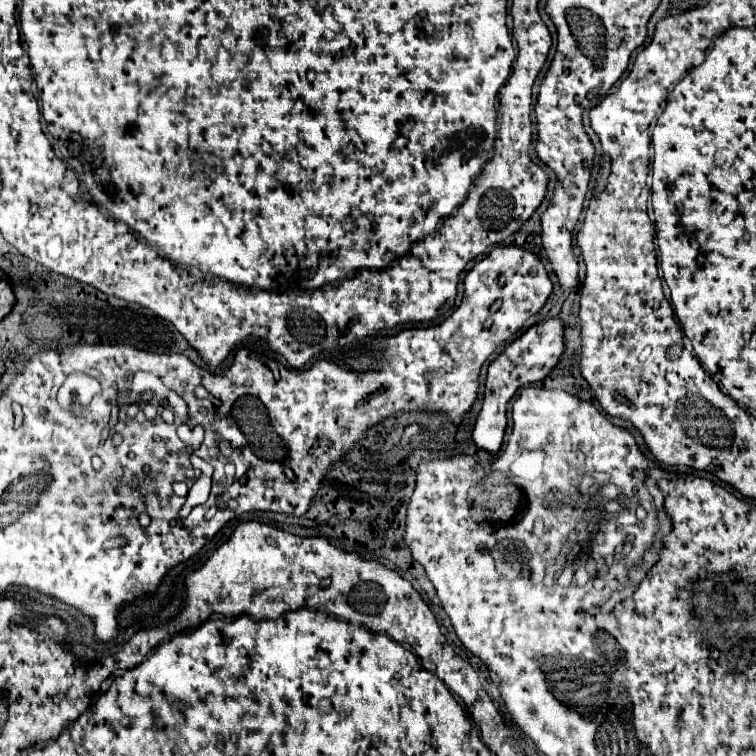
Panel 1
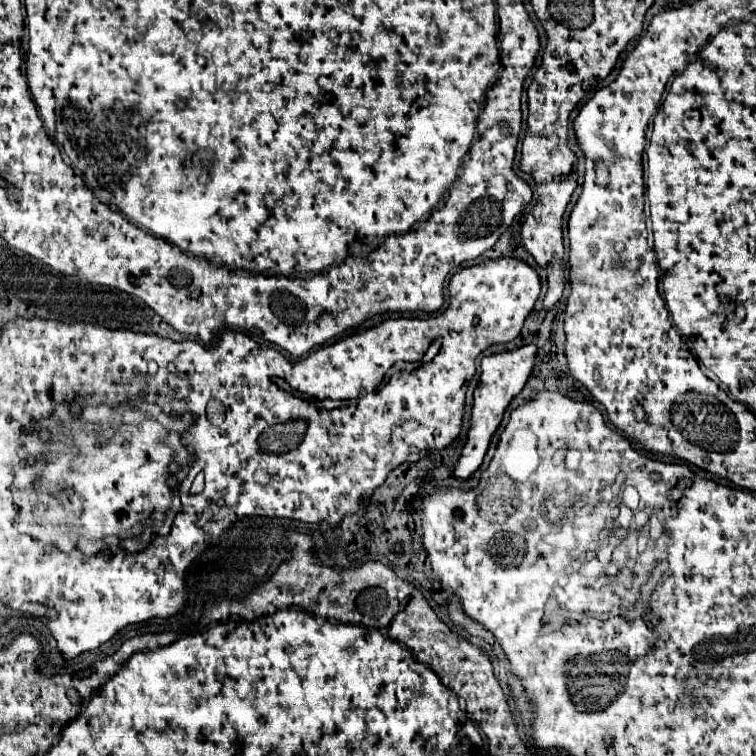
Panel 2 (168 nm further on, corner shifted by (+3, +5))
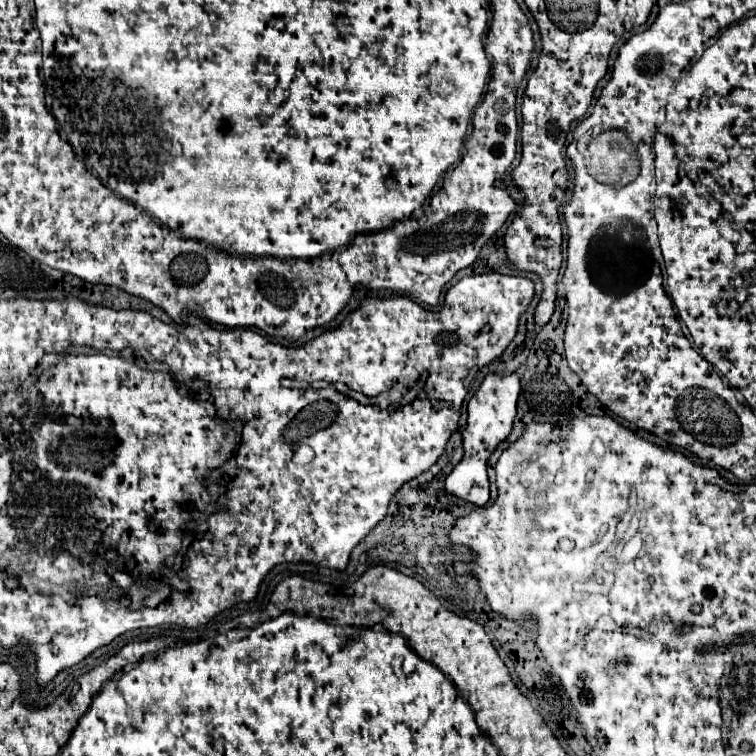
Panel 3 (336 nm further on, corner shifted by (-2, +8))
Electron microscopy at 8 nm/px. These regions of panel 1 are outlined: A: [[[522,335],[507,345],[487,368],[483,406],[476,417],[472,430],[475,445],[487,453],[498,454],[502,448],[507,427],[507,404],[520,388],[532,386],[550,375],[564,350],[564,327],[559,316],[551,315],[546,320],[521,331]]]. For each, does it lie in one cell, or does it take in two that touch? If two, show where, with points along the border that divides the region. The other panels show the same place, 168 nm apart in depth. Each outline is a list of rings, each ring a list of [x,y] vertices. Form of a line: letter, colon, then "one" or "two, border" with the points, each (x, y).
A: one

